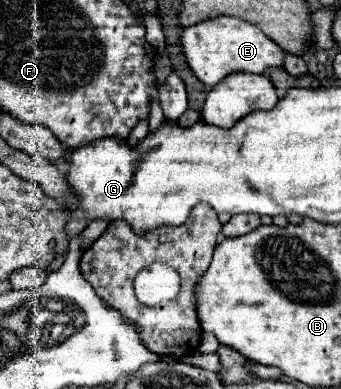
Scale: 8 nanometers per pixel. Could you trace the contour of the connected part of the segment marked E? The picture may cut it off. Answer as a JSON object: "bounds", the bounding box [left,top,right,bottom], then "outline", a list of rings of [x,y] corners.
{"bounds":[181,16,285,88],"outline":[[[219,16],[217,20],[203,20],[191,28],[185,28],[181,44],[187,64],[191,66],[195,76],[209,88],[217,86],[229,74],[235,72],[265,74],[269,68],[283,68],[285,62],[283,60],[285,50],[277,46],[261,28],[231,16]]]}

